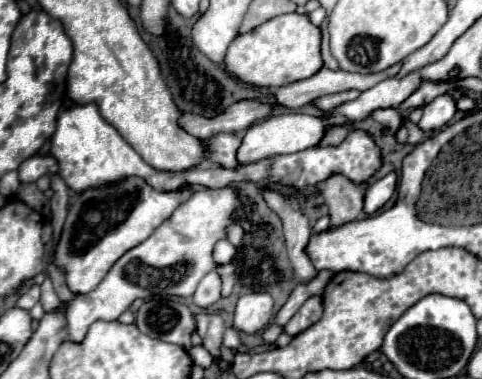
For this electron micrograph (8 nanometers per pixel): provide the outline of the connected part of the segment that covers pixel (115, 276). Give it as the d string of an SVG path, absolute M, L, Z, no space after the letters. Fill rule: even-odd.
M231 187L195 191L189 201L181 203L175 213L163 221L155 233L141 245L127 251L109 271L109 275L91 293L77 295L71 293L61 269L53 265L53 251L49 255L47 273L53 279L55 293L65 307L67 319L67 341L79 343L87 335L87 329L95 321L117 321L135 299L151 299L155 295L175 295L191 297L197 283L215 269L213 245L225 237L227 225L233 223L231 215L237 211L239 199L237 191Z

